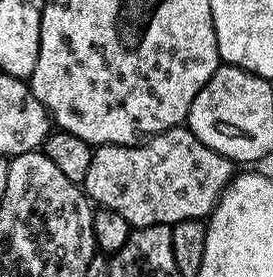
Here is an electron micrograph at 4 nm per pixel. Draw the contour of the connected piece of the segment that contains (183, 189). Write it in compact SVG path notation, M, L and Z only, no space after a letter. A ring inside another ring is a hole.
M174 128L154 134L140 144L96 147L91 168L87 168L83 189L98 207L119 212L119 216L123 216L123 220L127 220L130 227L172 226L174 222L183 220L208 219L217 206L221 193L227 189L234 177L235 166L228 158L207 148L203 140L196 138L189 129Z

